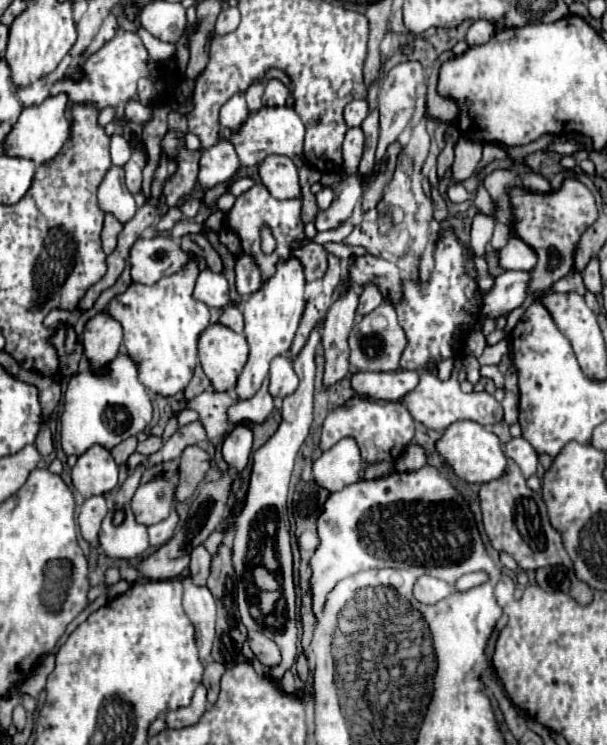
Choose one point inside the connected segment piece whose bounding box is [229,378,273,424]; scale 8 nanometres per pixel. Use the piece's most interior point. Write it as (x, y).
(259, 407)

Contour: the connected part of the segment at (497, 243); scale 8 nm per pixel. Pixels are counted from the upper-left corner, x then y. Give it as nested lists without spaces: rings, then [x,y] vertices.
[[[495,220],[495,228],[491,239],[491,245],[495,249],[500,250],[505,246],[505,244],[507,244],[509,236],[510,236],[509,226]]]

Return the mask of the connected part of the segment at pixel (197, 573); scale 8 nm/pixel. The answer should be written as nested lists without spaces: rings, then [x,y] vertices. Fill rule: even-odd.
[[[203,546],[195,548],[191,552],[191,564],[189,564],[189,578],[193,580],[193,584],[203,586],[207,576],[210,574],[211,554]]]

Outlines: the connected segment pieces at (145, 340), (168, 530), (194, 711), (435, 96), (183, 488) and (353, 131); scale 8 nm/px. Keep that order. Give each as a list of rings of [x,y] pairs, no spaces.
[[[189,262],[181,272],[165,276],[151,286],[131,284],[123,294],[115,296],[107,306],[109,316],[123,326],[123,348],[127,356],[137,364],[139,382],[159,396],[175,396],[177,392],[185,390],[197,366],[197,338],[209,326],[209,308],[191,296],[197,274],[199,274],[197,264]]]
[[[173,510],[173,512],[167,516],[167,520],[161,520],[159,524],[149,526],[149,544],[155,546],[155,548],[163,546],[163,544],[173,536],[173,530],[175,530],[175,526],[177,526],[177,520],[179,520],[179,516],[177,516],[177,512]]]
[[[199,686],[193,694],[193,700],[187,708],[179,708],[173,712],[167,712],[167,726],[169,728],[187,728],[197,724],[197,720],[203,716],[205,708],[207,708],[207,698],[205,698],[207,690],[205,686]]]
[[[452,50],[445,51],[441,54],[433,65],[427,80],[427,116],[429,118],[437,118],[443,120],[447,124],[451,124],[457,118],[459,106],[453,98],[441,96],[437,91],[439,70],[441,65],[449,59],[454,58]]]
[[[189,446],[183,450],[179,460],[179,482],[175,488],[175,502],[185,502],[195,494],[197,484],[205,478],[209,466],[211,456],[203,448]]]
[[[349,128],[343,140],[343,170],[347,176],[357,174],[357,166],[363,154],[363,144],[365,136],[361,128]]]

